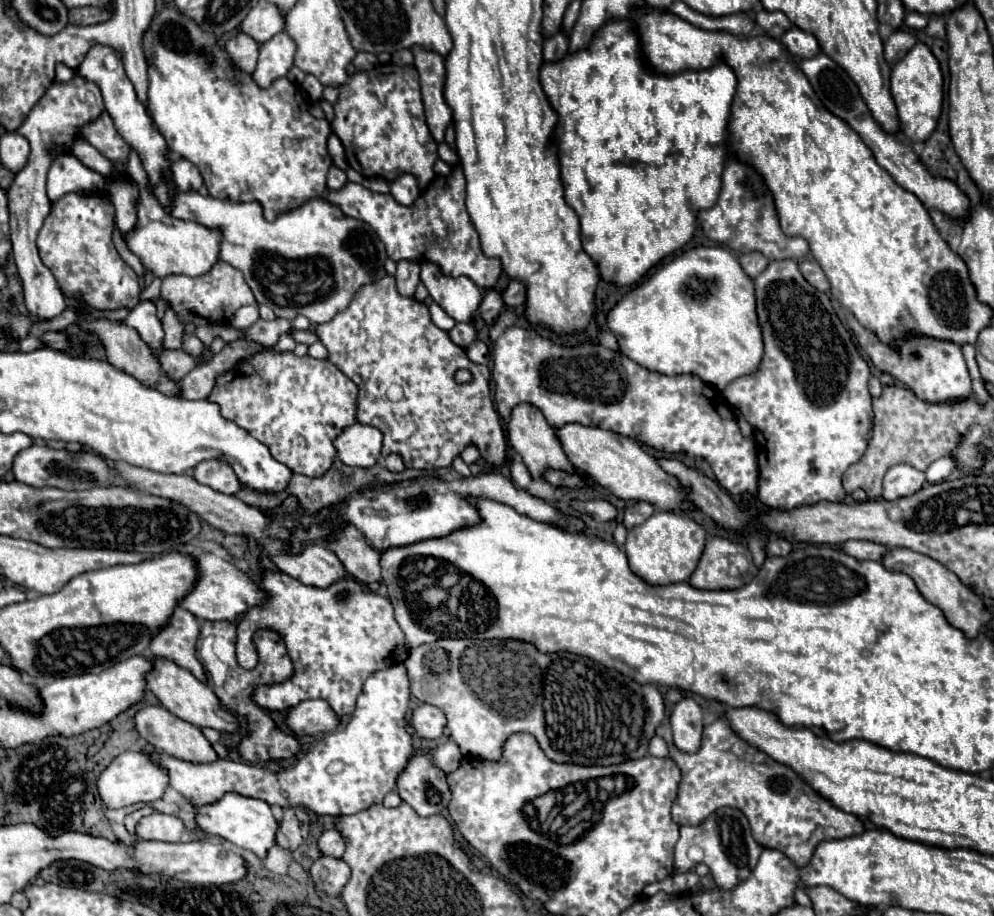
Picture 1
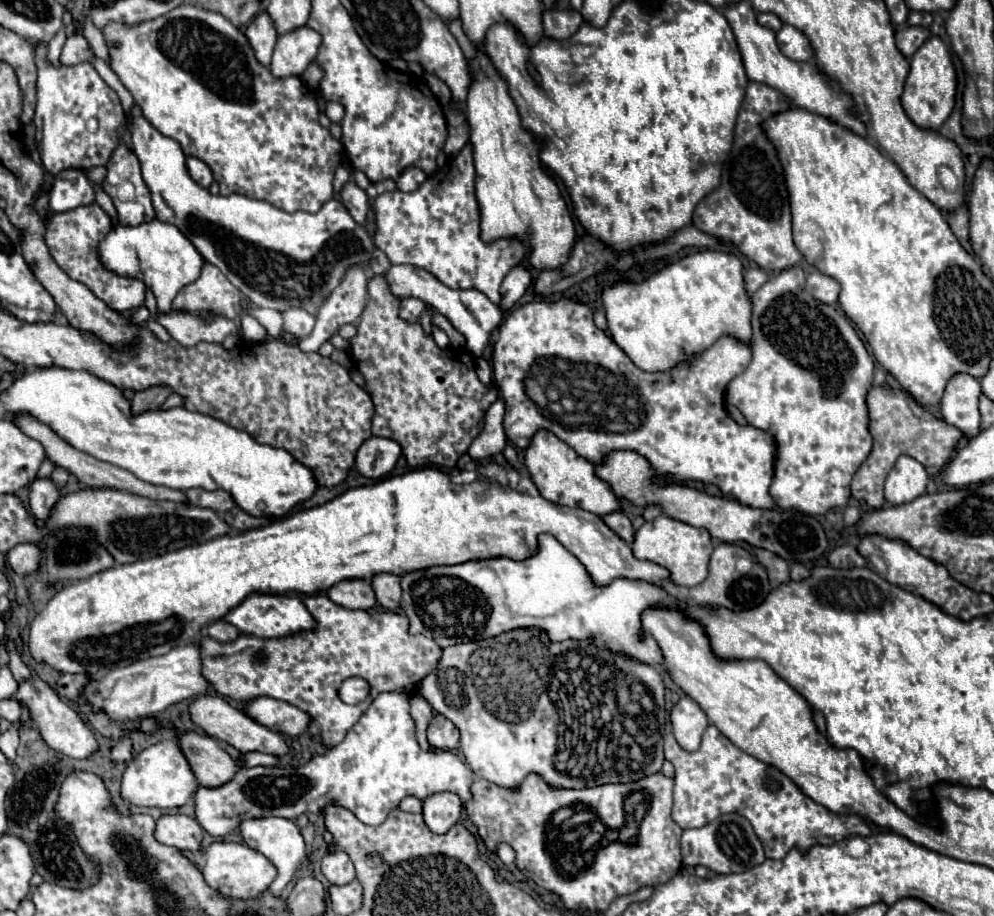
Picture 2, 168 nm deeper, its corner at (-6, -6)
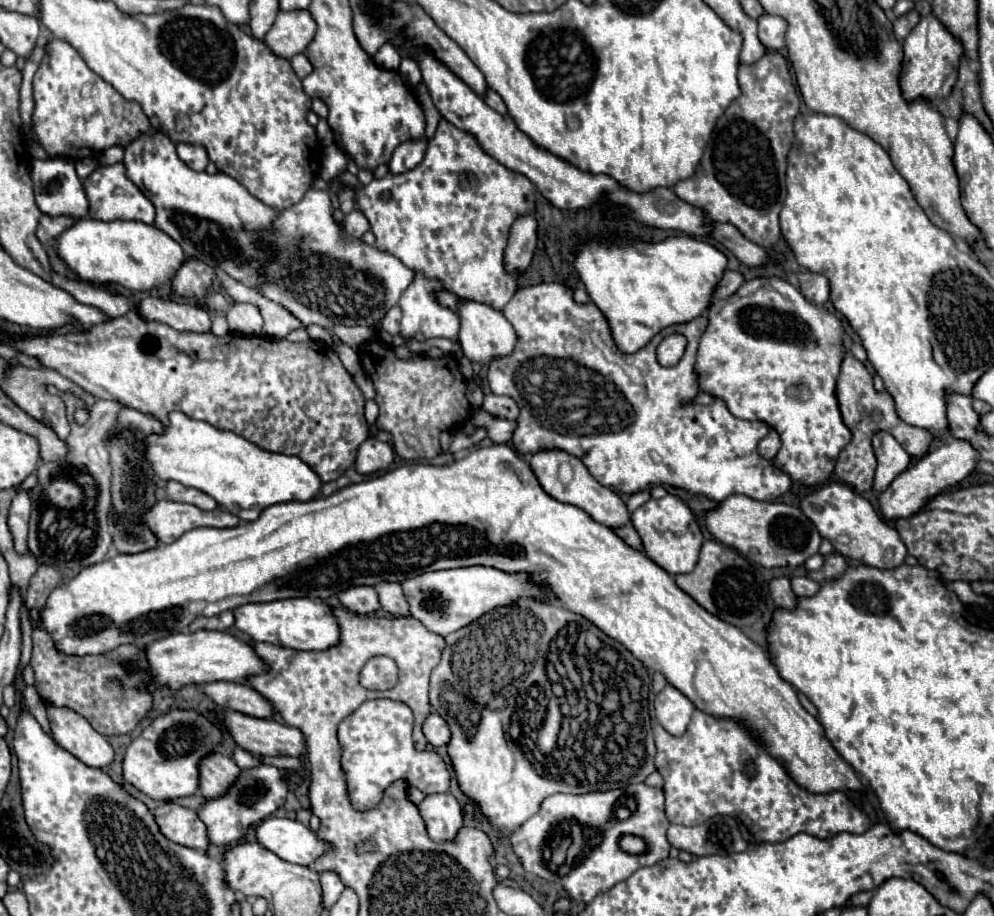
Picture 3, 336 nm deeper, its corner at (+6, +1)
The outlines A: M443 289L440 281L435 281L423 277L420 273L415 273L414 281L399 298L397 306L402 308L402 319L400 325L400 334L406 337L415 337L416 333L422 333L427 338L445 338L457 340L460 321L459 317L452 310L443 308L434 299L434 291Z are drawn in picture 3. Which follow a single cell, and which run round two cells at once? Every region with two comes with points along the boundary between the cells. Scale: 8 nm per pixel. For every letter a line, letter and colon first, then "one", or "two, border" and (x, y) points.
A: one

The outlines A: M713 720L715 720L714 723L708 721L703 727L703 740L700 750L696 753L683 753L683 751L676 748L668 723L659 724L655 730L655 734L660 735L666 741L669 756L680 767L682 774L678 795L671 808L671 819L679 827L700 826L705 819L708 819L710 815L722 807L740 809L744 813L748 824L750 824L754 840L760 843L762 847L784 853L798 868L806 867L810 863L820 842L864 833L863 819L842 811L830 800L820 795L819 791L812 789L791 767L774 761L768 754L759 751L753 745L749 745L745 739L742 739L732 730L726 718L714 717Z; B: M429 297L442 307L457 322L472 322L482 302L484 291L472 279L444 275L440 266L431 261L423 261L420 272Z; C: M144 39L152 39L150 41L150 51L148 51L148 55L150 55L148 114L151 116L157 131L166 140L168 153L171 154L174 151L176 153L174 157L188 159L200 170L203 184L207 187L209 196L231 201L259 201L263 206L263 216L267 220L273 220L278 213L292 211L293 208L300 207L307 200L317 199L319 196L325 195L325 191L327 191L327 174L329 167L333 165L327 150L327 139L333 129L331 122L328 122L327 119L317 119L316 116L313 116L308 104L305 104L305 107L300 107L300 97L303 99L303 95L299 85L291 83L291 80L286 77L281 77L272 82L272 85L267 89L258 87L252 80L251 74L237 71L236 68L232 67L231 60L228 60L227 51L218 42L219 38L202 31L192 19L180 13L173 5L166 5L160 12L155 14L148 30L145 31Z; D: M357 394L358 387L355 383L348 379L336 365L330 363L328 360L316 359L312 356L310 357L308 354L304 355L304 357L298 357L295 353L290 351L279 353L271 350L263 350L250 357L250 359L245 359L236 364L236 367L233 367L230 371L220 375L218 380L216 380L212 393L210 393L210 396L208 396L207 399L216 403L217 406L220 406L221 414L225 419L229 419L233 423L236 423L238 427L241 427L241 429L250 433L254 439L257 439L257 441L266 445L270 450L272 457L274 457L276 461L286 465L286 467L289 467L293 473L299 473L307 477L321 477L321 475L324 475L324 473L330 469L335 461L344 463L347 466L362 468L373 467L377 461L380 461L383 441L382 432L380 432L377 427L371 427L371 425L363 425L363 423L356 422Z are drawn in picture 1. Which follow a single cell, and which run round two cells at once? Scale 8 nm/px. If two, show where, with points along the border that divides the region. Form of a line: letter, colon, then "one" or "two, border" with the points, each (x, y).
A: one
B: one
C: one
D: two, border (356, 422), (346, 426), (332, 440), (336, 460)

